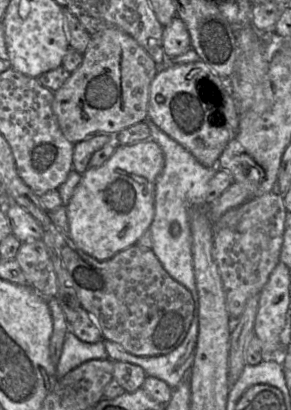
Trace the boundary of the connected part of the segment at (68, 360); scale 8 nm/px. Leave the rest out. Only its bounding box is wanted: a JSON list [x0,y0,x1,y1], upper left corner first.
[56,330,108,378]

